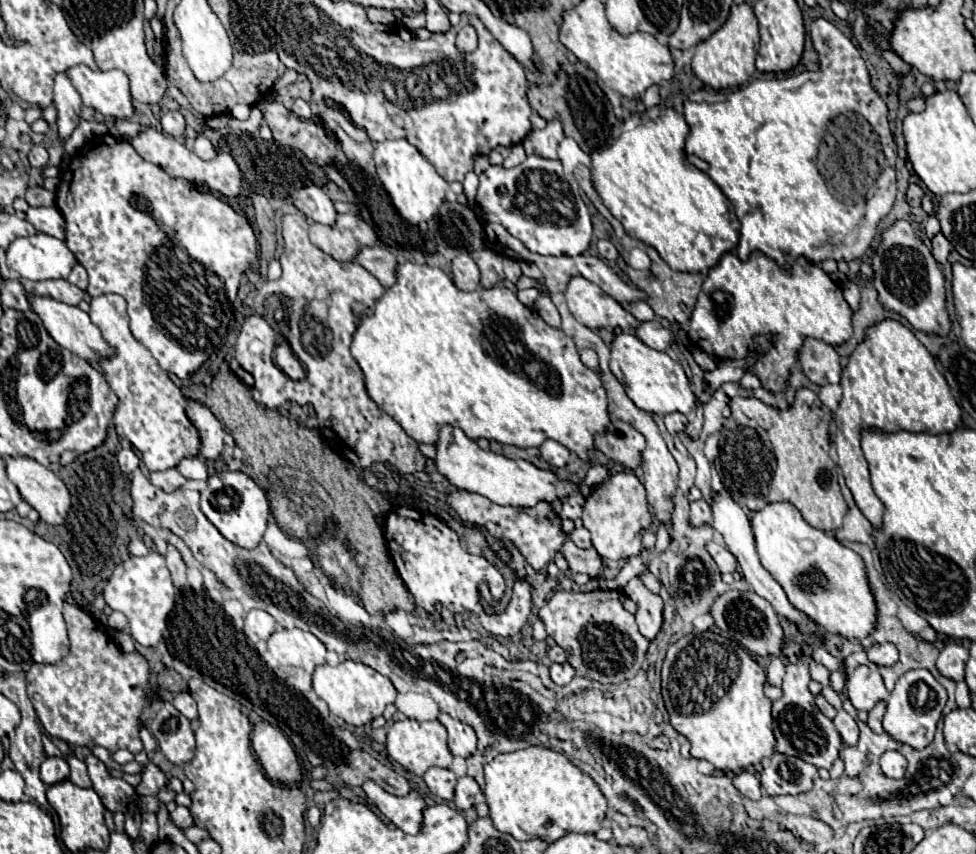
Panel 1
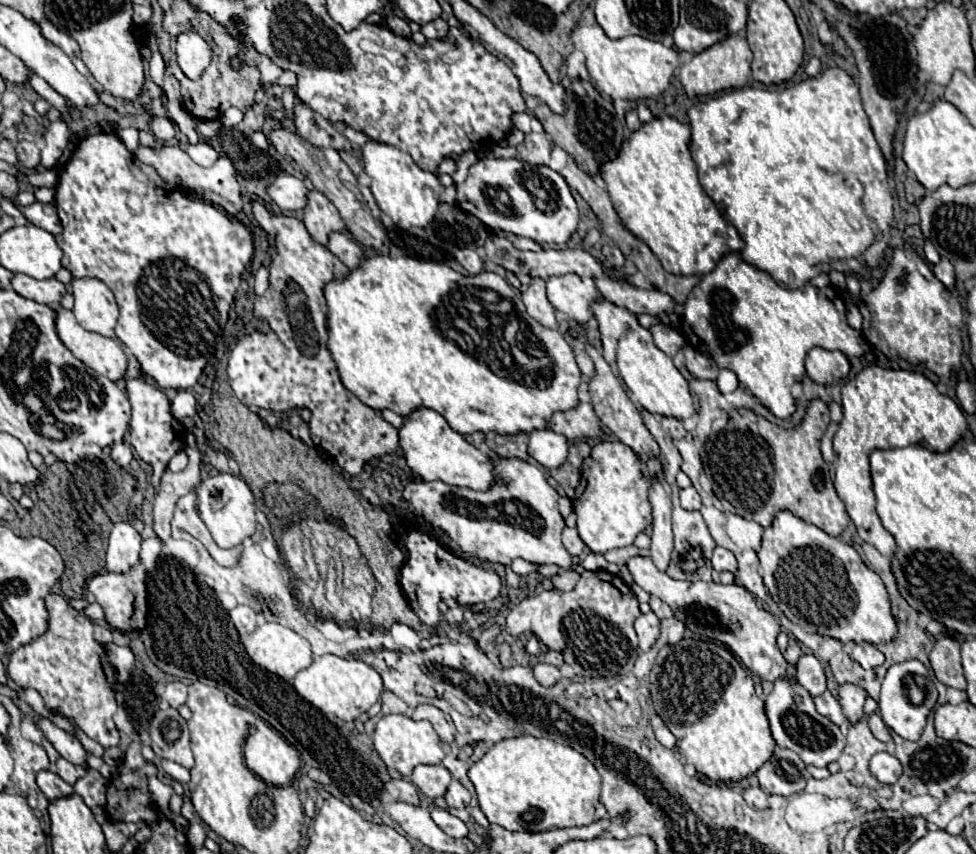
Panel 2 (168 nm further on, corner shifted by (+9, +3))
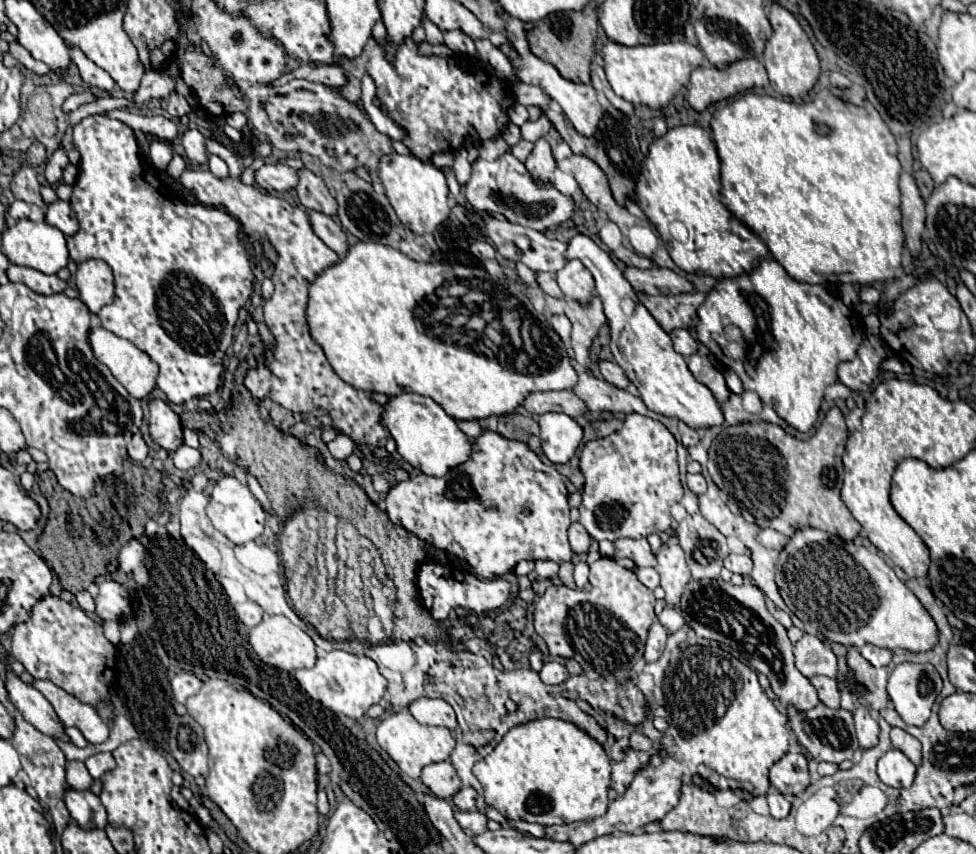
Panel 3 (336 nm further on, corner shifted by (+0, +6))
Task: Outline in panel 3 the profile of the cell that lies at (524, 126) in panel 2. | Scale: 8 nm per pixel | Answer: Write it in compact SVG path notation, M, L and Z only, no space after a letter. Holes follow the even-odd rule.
M514 103L508 111L509 122L521 127L529 119L529 113L525 106Z

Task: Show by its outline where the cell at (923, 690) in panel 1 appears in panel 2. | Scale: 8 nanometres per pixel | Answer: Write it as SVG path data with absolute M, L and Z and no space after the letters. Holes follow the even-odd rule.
M911 659L911 661L891 665L887 669L887 675L881 685L879 709L881 709L881 717L887 723L887 727L891 727L897 735L909 741L917 741L925 727L925 719L929 711L935 707L935 703L937 703L937 689L933 681L929 679L927 669L921 661Z

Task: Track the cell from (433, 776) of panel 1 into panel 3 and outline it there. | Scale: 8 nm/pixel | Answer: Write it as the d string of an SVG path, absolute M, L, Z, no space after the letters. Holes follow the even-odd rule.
M448 760L424 766L420 780L438 798L450 798L450 796L454 796L462 788L462 782L460 782L458 774L456 774L454 766Z

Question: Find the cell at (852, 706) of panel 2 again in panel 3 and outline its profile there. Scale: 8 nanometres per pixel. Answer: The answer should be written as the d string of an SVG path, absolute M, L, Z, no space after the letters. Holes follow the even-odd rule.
M860 706L854 712L854 722L856 722L856 734L860 748L872 748L878 744L878 722L872 718L872 710L868 706Z

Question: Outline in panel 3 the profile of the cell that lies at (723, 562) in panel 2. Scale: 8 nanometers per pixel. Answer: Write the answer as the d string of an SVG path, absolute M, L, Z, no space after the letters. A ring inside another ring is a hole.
M730 552L730 554L724 558L724 568L728 568L728 570L734 572L734 574L748 576L750 570L752 570L752 560L750 560L750 556L746 556L746 554L734 554L734 552Z

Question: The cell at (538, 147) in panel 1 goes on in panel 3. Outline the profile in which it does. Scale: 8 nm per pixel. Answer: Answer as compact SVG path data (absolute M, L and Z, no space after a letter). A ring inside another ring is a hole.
M540 138L534 142L534 150L526 158L526 168L540 180L540 182L550 182L554 178L556 170L556 160L552 156L550 144L546 138Z

